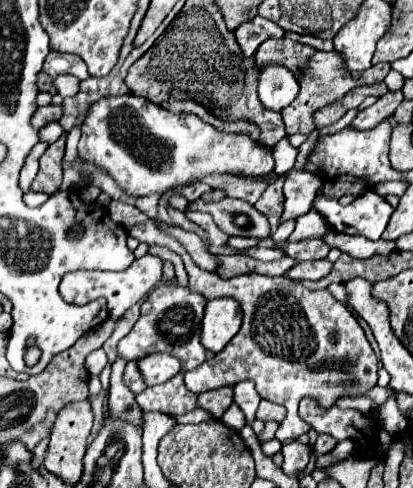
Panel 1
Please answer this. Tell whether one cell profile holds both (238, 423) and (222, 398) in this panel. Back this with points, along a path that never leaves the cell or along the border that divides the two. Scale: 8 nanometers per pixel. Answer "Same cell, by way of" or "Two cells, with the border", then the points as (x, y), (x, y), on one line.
Two cells, with the border (221, 419), (222, 416), (225, 415), (225, 413), (228, 411), (228, 408), (231, 408), (231, 405), (233, 405)

